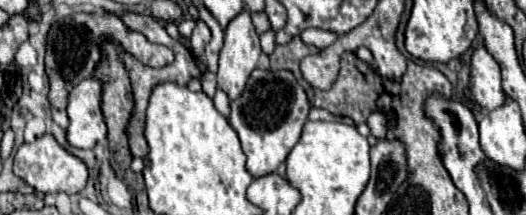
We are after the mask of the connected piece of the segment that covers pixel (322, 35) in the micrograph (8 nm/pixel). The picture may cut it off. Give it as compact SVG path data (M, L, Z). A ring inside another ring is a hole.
M308 28L308 30L304 30L302 34L300 34L300 38L306 42L306 44L312 44L312 46L316 46L316 48L326 48L326 46L330 46L338 36L336 34L332 34L332 32L328 32L328 30L320 30L320 28Z

